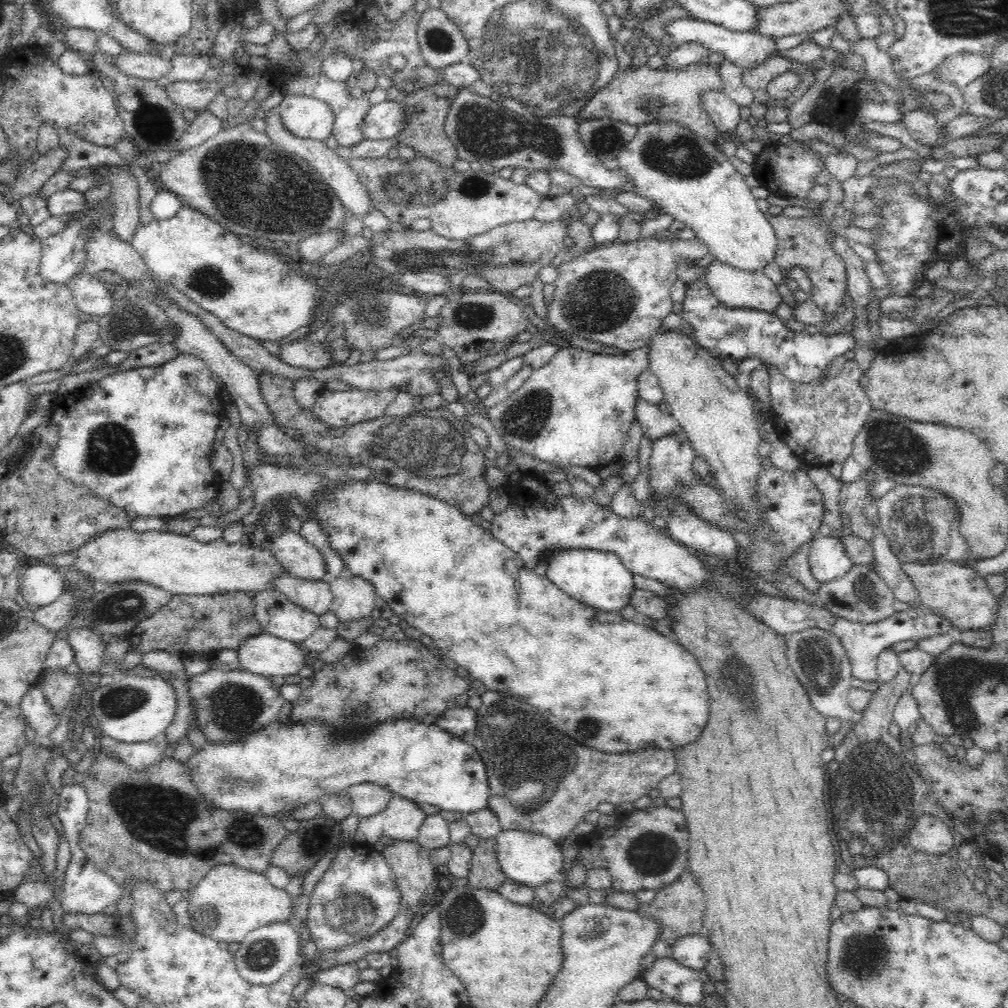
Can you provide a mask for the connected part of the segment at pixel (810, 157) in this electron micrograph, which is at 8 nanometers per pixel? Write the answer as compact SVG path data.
M793 142L786 146L780 143L768 143L762 148L759 154L755 155L755 162L752 165L754 175L759 186L765 187L770 194L782 198L806 198L810 188L816 184L816 176L826 173L826 163L823 157L810 147L808 142Z

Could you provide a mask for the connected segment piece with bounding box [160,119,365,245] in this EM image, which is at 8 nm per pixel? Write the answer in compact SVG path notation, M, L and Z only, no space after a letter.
M250 119L234 127L224 127L200 146L174 155L160 172L160 182L164 189L177 194L184 205L214 218L218 224L240 236L262 236L264 240L288 240L296 244L309 236L334 231L340 245L360 236L365 228L363 220L349 212L316 169L301 156L292 156L266 133L256 131L250 125Z

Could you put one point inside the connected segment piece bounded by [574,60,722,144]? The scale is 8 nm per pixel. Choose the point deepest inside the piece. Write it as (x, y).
(646, 94)

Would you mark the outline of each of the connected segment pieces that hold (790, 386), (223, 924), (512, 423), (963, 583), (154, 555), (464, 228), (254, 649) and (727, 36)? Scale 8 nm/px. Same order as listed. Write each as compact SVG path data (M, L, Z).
M853 359L848 360L834 378L828 380L828 378L823 378L822 376L821 379L814 380L814 382L808 384L788 381L782 375L782 372L773 368L773 366L767 366L767 370L770 377L770 405L768 409L775 432L779 435L780 440L792 449L792 453L800 461L804 461L804 463L812 467L827 467L834 464L834 462L842 463L850 454L855 437L864 427L864 422L867 422L868 416L873 410L867 395L860 387L860 378L863 374L860 366Z
M218 865L212 868L206 877L190 891L188 901L190 912L198 912L200 906L214 906L218 920L210 930L200 930L218 942L242 942L255 928L275 921L288 920L293 913L295 900L284 889L274 888L269 880L260 873L249 872L233 865Z
M649 344L628 351L624 356L592 354L574 347L561 346L545 366L533 370L524 386L504 402L488 409L486 415L481 415L481 419L492 427L491 433L501 446L512 446L535 460L555 464L559 470L569 466L597 469L610 462L626 441L635 420L636 402L641 400L637 390L638 375L649 368L648 354Z
M901 561L900 567L913 582L920 604L947 618L957 631L978 628L991 630L992 622L999 611L999 601L988 589L986 579L976 573L969 563L940 561L938 564L920 564L914 561Z
M112 529L86 541L76 549L74 569L82 574L90 575L103 583L116 584L126 581L140 581L156 587L171 595L202 595L230 594L244 592L250 595L258 591L275 589L273 580L286 573L282 563L272 555L268 549L256 548L247 541L228 543L223 538L216 538L212 542L200 542L190 535L176 534L167 531L138 532L133 529Z
M417 154L411 160L352 158L347 164L358 175L371 203L384 214L390 224L411 225L416 218L428 218L431 230L452 240L484 234L492 228L532 220L542 197L526 183L516 184L497 172L468 169L456 171Z
M265 632L245 639L235 650L238 668L268 678L296 674L310 662L300 645Z
M680 18L680 20L672 20L672 22L666 24L663 30L672 37L672 43L676 45L696 42L706 47L709 53L720 53L722 57L726 57L730 62L742 68L752 68L756 64L762 64L766 58L772 57L772 54L777 54L774 39L768 36L762 36L754 31L732 31L712 22L698 19Z

